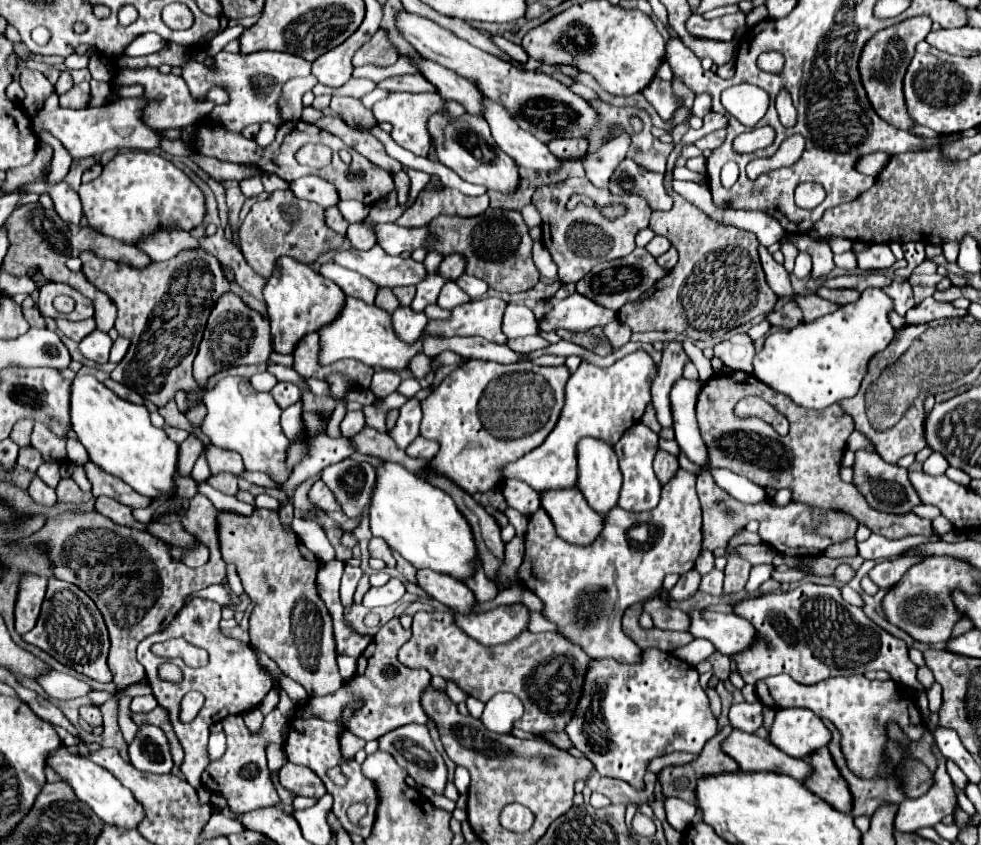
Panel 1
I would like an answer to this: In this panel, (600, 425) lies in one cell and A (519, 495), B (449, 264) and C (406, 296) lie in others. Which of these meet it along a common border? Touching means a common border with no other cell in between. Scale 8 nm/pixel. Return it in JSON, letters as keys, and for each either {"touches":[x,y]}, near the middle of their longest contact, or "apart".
{"A":{"touches":[524,483]},"B":"apart","C":"apart"}

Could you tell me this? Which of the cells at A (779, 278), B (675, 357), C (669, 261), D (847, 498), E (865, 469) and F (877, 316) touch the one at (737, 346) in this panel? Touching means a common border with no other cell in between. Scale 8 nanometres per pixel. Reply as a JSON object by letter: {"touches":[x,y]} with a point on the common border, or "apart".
{"A":"apart","B":"apart","C":"apart","D":{"touches":[743,371]},"E":"apart","F":{"touches":[751,363]}}

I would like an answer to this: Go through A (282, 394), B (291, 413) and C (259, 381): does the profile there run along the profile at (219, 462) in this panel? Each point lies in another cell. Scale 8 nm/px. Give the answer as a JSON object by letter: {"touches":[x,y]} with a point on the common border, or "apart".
{"A":"apart","B":"apart","C":"apart"}

